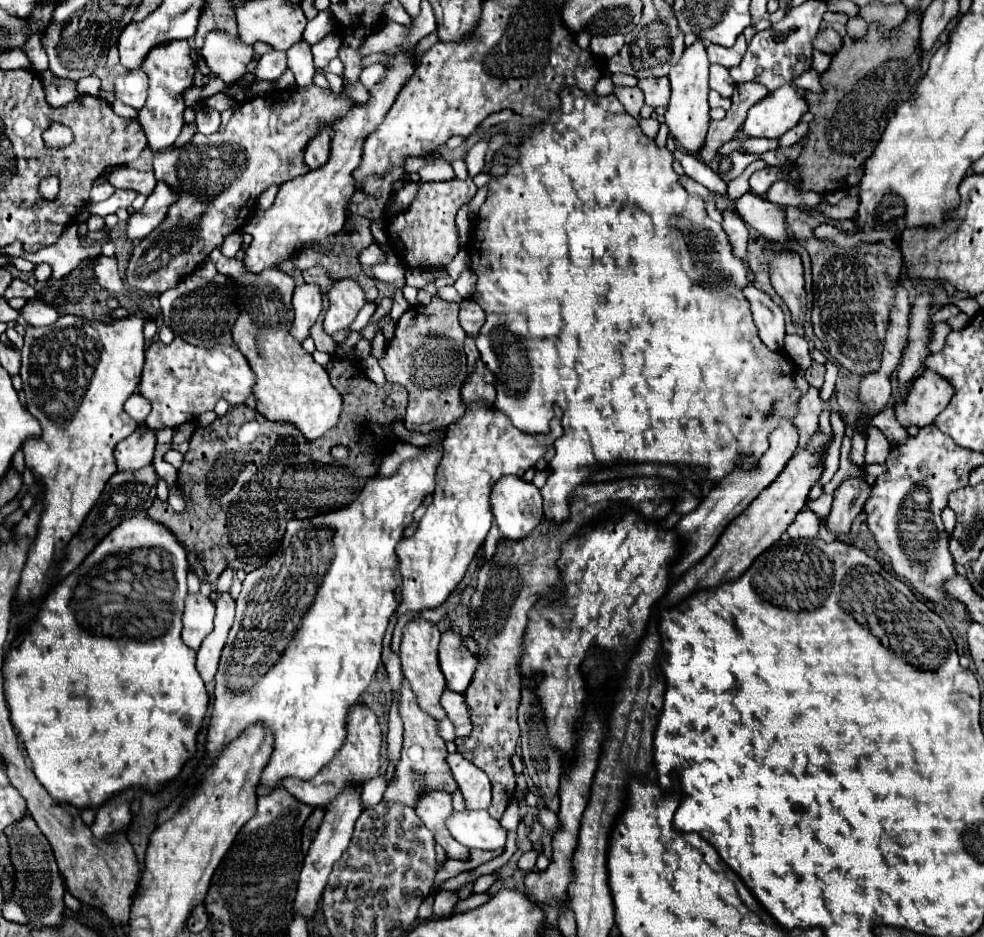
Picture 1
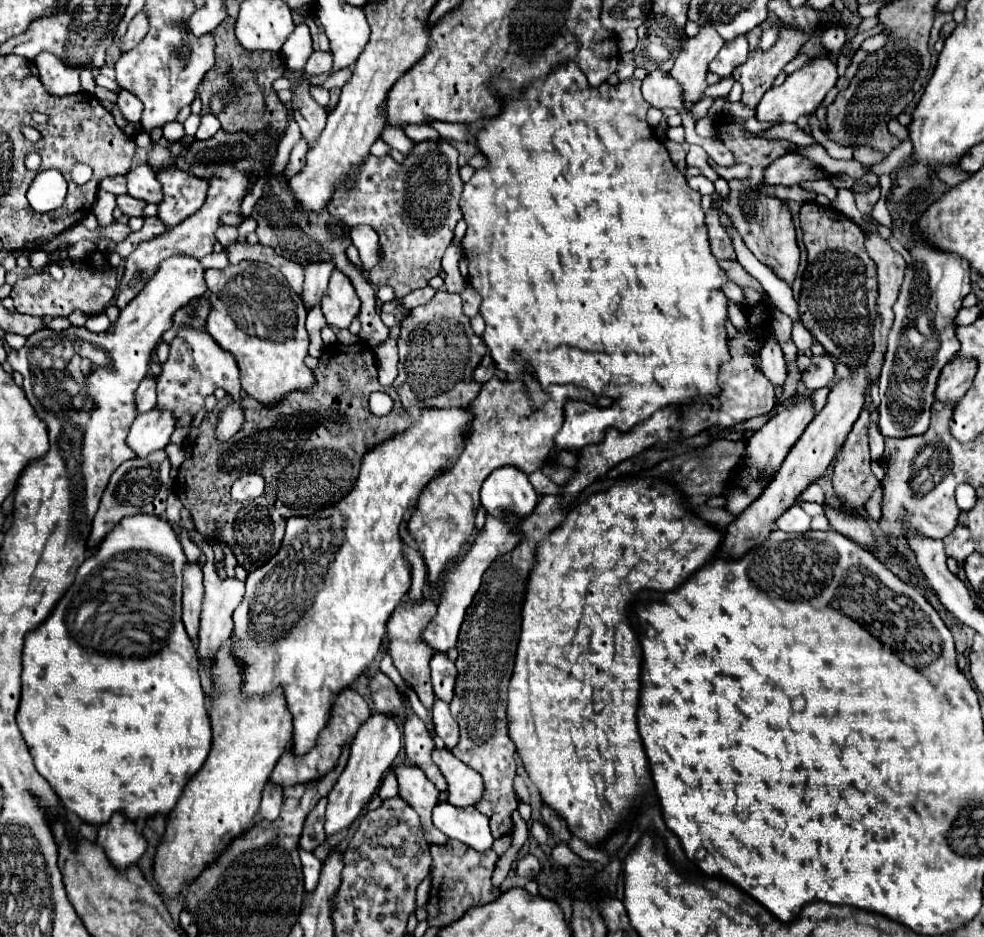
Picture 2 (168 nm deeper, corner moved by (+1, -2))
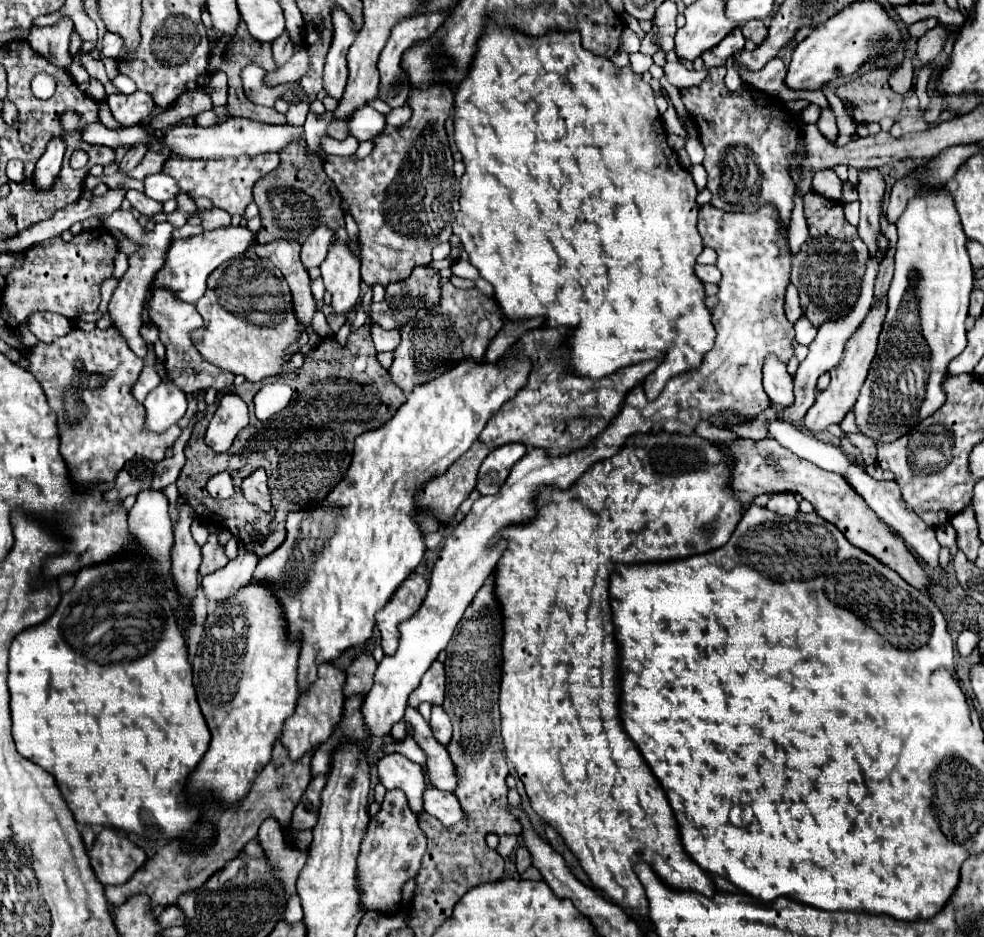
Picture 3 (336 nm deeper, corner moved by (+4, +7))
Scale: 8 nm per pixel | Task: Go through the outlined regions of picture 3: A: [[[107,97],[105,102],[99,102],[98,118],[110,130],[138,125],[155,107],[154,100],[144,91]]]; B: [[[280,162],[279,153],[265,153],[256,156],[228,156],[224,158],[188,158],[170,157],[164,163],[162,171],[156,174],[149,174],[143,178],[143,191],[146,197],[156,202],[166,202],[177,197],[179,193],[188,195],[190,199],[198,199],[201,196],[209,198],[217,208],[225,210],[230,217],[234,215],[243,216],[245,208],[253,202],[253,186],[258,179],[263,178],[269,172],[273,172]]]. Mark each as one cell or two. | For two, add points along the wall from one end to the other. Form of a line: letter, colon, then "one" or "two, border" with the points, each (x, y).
A: two, border (105, 102), (112, 116), (122, 126)
B: two, border (162, 170), (175, 182), (179, 192)

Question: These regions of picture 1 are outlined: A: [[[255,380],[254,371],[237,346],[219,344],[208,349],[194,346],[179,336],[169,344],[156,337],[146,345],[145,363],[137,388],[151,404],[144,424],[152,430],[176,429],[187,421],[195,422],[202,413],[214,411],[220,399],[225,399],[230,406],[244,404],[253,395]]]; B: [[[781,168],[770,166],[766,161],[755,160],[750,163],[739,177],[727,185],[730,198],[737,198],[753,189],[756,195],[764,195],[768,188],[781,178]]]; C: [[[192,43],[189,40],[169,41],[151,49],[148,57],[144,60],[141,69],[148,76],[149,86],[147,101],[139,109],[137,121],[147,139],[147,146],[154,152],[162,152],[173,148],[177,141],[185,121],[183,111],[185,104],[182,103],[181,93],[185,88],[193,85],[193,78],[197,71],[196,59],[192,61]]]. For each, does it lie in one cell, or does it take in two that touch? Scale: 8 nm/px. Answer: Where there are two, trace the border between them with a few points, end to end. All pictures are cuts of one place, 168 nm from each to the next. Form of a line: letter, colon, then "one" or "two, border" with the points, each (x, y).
A: one
B: two, border (771, 166), (757, 169), (748, 178), (749, 187)
C: one

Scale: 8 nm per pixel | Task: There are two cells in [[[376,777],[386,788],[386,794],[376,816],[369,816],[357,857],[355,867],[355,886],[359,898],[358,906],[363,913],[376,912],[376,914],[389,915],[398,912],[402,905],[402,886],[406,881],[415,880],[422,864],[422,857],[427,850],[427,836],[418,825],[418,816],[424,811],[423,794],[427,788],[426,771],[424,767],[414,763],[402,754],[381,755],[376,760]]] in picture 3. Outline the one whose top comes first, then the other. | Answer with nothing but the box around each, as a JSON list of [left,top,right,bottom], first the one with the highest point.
[[375,752,427,817],[355,789,427,915]]

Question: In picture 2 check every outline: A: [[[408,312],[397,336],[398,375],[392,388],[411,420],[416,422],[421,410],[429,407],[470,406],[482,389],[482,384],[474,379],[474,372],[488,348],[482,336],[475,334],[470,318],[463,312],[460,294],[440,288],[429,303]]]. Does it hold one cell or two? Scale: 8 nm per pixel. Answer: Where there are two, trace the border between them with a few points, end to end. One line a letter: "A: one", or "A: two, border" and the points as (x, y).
A: one

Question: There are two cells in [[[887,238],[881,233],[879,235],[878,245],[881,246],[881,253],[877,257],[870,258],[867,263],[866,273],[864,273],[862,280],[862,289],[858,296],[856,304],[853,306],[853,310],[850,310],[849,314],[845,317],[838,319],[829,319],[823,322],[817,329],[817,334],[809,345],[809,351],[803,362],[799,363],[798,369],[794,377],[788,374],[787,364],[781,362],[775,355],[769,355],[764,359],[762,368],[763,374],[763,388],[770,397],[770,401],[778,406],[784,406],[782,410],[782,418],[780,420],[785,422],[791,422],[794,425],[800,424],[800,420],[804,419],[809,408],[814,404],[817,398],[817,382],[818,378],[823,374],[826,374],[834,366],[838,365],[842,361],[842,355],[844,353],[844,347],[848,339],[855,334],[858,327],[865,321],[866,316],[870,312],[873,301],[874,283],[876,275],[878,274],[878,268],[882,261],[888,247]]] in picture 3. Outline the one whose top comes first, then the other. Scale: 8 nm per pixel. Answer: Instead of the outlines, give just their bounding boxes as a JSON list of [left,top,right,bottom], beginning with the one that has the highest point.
[[780,233,888,425],[762,355,794,407]]

